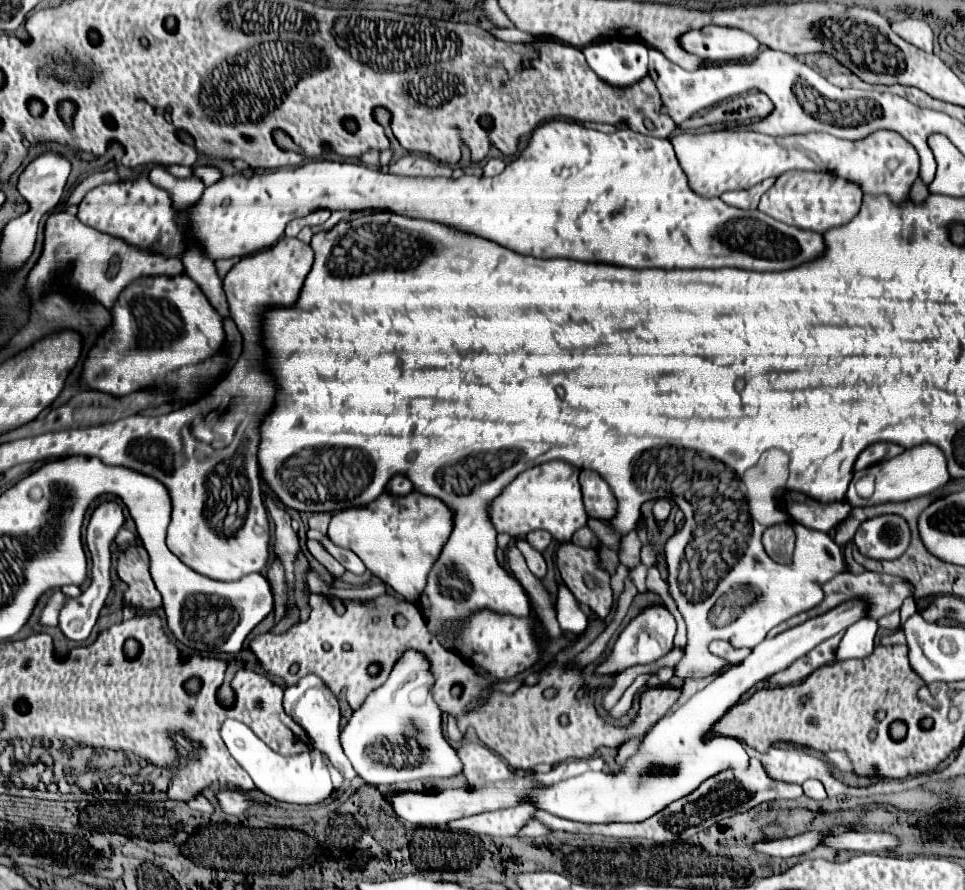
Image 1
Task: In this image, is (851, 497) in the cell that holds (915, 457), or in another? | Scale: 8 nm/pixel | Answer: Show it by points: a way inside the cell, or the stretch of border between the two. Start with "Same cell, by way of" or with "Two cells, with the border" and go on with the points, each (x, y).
Same cell, by way of (916, 461), (889, 480), (877, 496), (865, 502)

